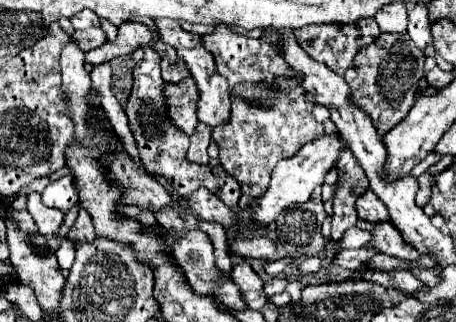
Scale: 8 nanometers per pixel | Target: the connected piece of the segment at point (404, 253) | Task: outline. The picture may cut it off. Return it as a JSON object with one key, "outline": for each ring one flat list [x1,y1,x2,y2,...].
{"outline":[[388,221,386,223,376,223,374,229,372,229,372,237,374,239,366,247,376,247,384,255,392,255,392,257,398,257,402,261,420,259,420,253,416,249,412,249,410,245,406,245,400,231]]}

